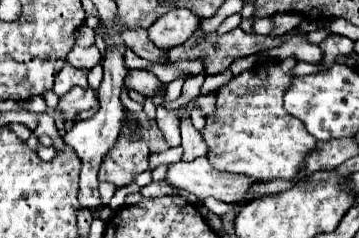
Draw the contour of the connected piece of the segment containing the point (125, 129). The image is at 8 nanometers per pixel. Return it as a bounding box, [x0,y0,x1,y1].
[98,109,148,187]

